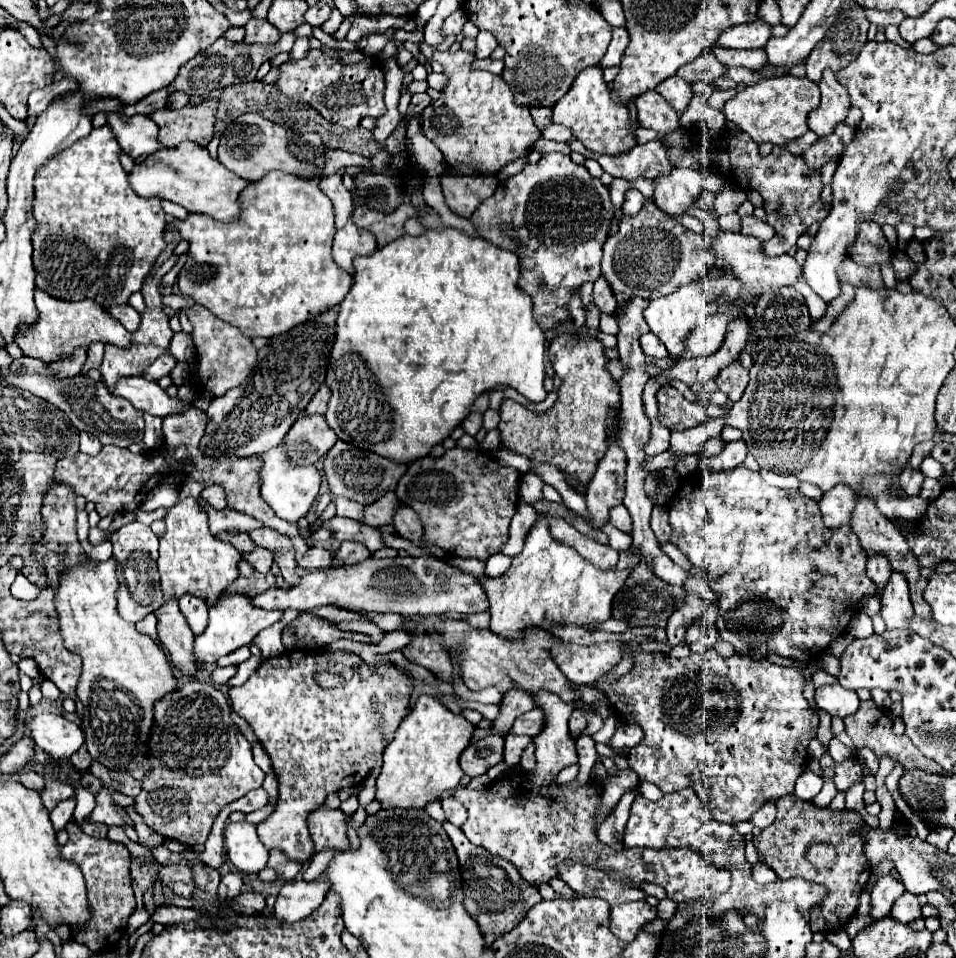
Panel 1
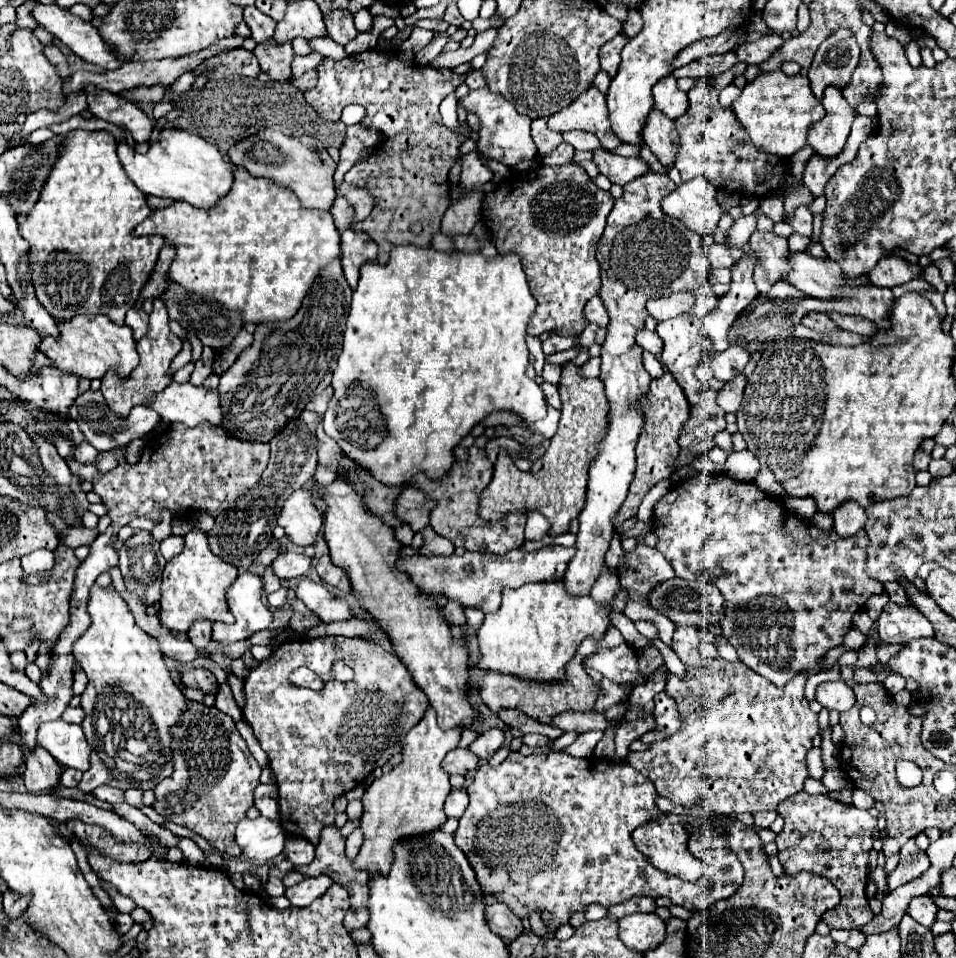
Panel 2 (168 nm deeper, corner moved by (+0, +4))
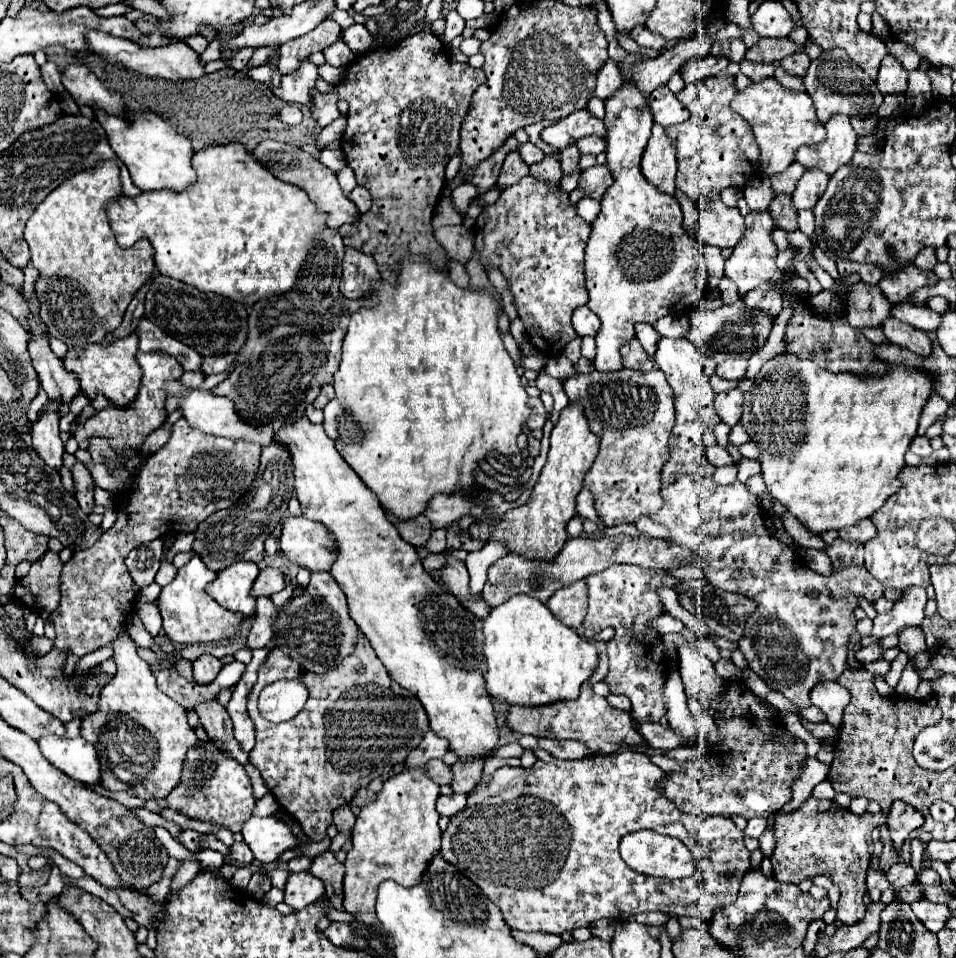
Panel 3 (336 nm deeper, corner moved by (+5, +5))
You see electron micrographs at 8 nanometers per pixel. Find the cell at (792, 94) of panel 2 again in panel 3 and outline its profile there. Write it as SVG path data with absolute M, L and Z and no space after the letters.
M765 78L751 84L733 100L733 110L751 126L755 142L759 146L759 170L767 176L783 172L793 164L793 156L799 146L821 144L825 140L825 128L819 124L813 100L807 92L791 92L783 88L775 78Z

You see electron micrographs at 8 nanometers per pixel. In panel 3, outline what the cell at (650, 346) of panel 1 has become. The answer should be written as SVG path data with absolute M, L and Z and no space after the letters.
M635 324L635 336L639 338L643 350L653 356L657 350L657 342L661 340L661 334L651 324Z

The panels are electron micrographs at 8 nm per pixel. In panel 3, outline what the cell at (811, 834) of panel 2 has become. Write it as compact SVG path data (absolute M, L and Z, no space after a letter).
M809 798L801 808L791 814L775 816L775 840L777 848L771 856L773 878L787 884L799 884L801 880L827 876L841 890L837 918L843 924L857 924L865 916L863 896L867 892L865 880L869 868L867 836L885 822L883 814L855 816L849 810L839 808L833 800Z

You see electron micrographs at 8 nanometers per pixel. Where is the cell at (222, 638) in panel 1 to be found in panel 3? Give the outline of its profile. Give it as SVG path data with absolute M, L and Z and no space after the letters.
M255 562L231 564L221 572L217 572L217 578L205 586L205 592L223 608L249 616L255 610L255 598L251 596L251 586L257 574L259 568Z

